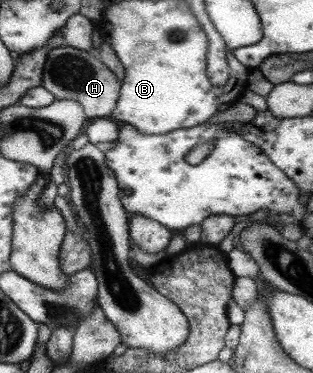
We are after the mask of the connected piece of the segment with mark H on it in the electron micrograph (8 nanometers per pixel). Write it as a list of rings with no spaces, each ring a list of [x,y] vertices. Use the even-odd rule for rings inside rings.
[[[66,44],[47,52],[40,85],[54,95],[56,100],[78,102],[88,121],[110,118],[120,90],[120,81],[116,79],[116,75],[94,53],[76,50]]]

